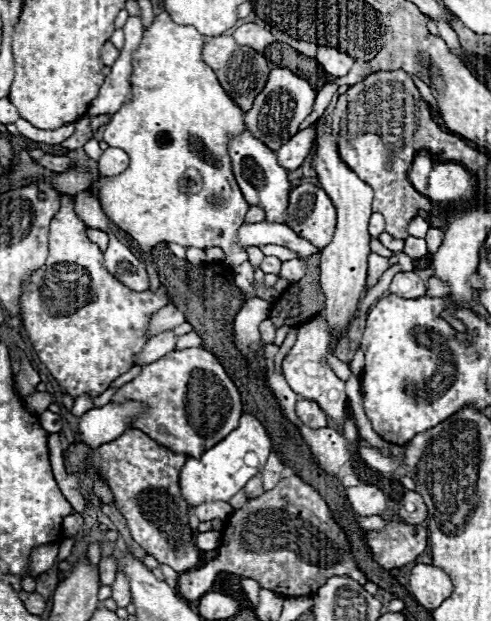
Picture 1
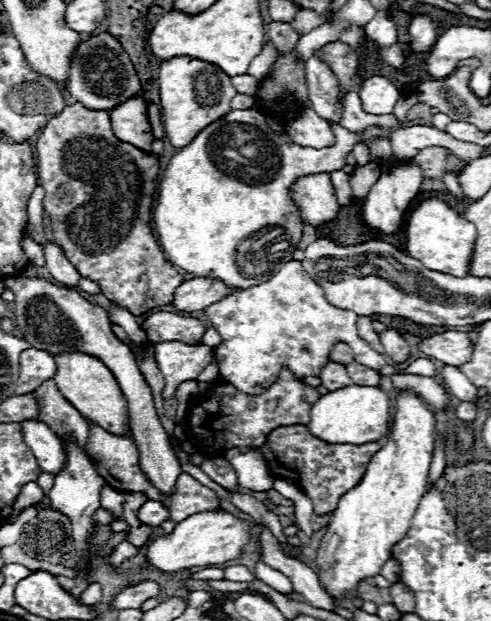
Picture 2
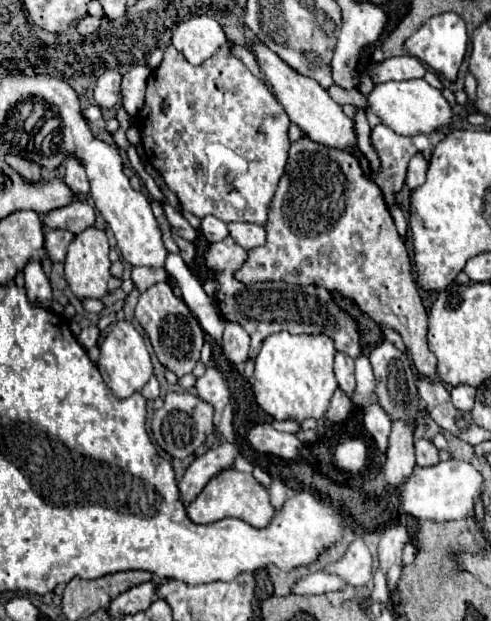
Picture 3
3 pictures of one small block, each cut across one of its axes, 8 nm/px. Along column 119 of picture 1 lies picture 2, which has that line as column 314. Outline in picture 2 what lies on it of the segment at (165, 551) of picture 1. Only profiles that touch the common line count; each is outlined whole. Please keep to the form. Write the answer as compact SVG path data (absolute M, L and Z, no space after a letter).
M296 424L296 426L280 426L268 434L266 444L260 448L270 472L276 478L290 478L294 484L298 484L304 494L312 500L314 512L326 514L332 512L338 506L338 500L344 492L348 492L352 486L356 486L366 470L366 464L370 462L372 454L378 452L380 442L366 442L366 444L328 444L324 440L318 440L310 436L310 432Z

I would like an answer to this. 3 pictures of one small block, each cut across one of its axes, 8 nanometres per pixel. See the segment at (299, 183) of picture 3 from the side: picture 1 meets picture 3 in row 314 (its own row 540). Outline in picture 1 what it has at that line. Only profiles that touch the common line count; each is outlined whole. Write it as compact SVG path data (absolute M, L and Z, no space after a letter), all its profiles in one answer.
M392 516L386 522L382 532L366 532L368 546L374 554L374 560L384 568L402 568L412 564L426 550L428 534L424 526L412 526Z

